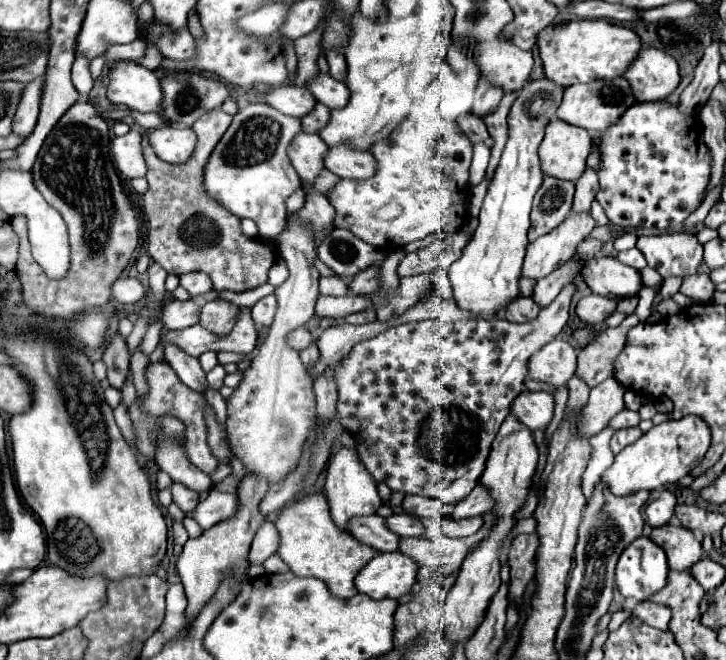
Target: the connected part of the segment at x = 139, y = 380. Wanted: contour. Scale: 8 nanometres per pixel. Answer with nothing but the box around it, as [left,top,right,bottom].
[130,348,148,394]

